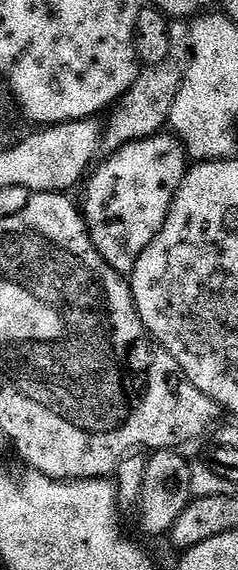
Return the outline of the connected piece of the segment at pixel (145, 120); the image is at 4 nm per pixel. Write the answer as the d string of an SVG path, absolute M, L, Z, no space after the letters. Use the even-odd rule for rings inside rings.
M171 20L169 27L168 54L156 64L143 66L136 81L111 108L109 119L102 130L99 152L104 155L114 154L126 144L159 134L169 122L172 104L179 93L183 77L187 75L191 63L192 33L187 20Z

